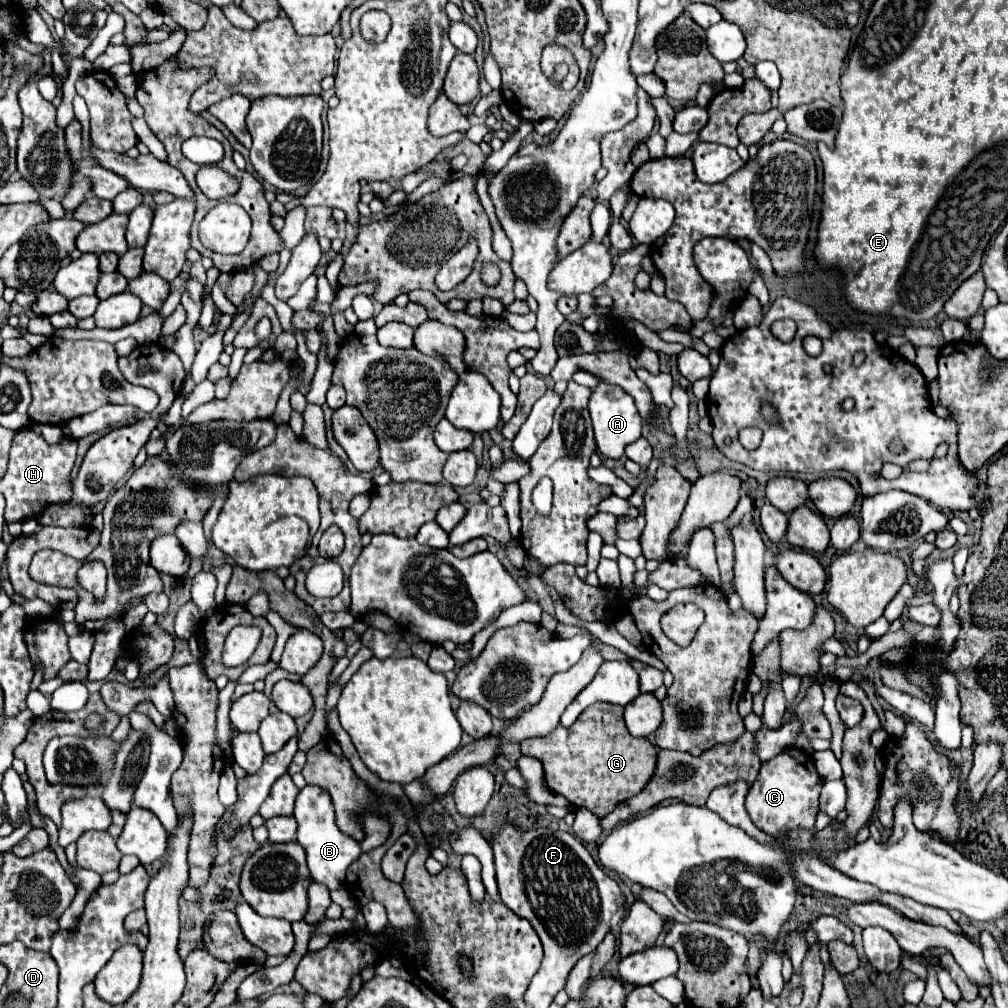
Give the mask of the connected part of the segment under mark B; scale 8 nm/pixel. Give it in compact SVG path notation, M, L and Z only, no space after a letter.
M304 786L296 798L294 818L298 820L298 844L306 850L308 868L314 882L326 884L330 890L336 890L344 884L346 868L354 862L360 852L364 850L362 842L352 840L350 836L342 834L334 822L334 806L330 794L318 786Z

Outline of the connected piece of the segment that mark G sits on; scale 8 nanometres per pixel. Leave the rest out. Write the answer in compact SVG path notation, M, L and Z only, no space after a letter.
M596 702L590 708L586 708L570 728L558 726L554 732L550 732L550 736L528 738L520 744L524 756L532 756L542 762L546 784L554 794L564 796L576 808L588 808L598 818L610 814L618 804L626 802L630 796L640 794L656 770L656 748L650 744L648 738L630 736L622 712L624 712L622 706Z

